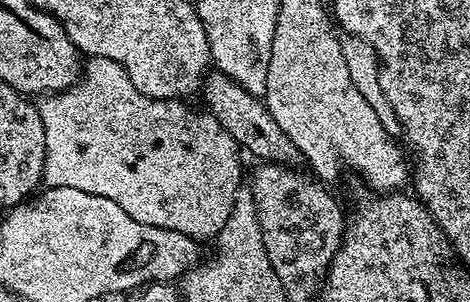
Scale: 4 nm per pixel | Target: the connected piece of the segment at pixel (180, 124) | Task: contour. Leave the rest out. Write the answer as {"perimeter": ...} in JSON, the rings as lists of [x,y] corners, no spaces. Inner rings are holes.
{"perimeter":[[[90,57],[85,60],[84,66],[80,71],[80,78],[77,83],[73,83],[67,91],[59,91],[57,93],[50,93],[45,96],[37,104],[38,112],[40,113],[40,121],[44,121],[44,145],[46,146],[46,156],[44,157],[44,173],[42,174],[42,183],[46,187],[67,187],[68,189],[84,189],[84,193],[92,193],[93,195],[99,195],[100,197],[108,197],[108,201],[116,201],[116,205],[120,205],[120,209],[124,209],[124,213],[128,213],[128,217],[136,217],[136,221],[144,221],[144,225],[156,225],[160,229],[172,229],[176,233],[184,233],[188,237],[197,239],[199,241],[205,241],[205,239],[213,240],[220,233],[220,229],[224,229],[224,225],[228,221],[228,217],[232,213],[232,205],[236,201],[236,193],[242,179],[242,163],[238,160],[238,154],[240,154],[240,148],[236,140],[225,131],[217,121],[209,113],[203,113],[201,110],[193,111],[190,108],[189,102],[181,99],[153,99],[148,97],[144,93],[140,93],[140,89],[136,89],[136,85],[132,85],[132,81],[128,77],[128,73],[122,66],[116,61],[112,61],[108,57]]]}

